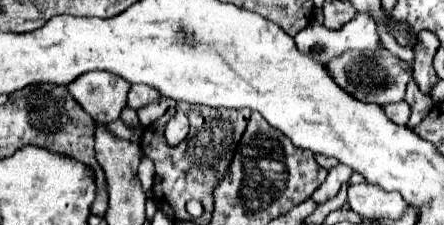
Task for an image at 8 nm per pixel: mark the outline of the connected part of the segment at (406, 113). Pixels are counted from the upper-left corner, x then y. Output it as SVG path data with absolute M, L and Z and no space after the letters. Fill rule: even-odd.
M403 100L403 102L395 102L391 106L383 106L383 110L387 112L387 116L395 122L395 124L407 124L409 116L411 116L411 106Z

